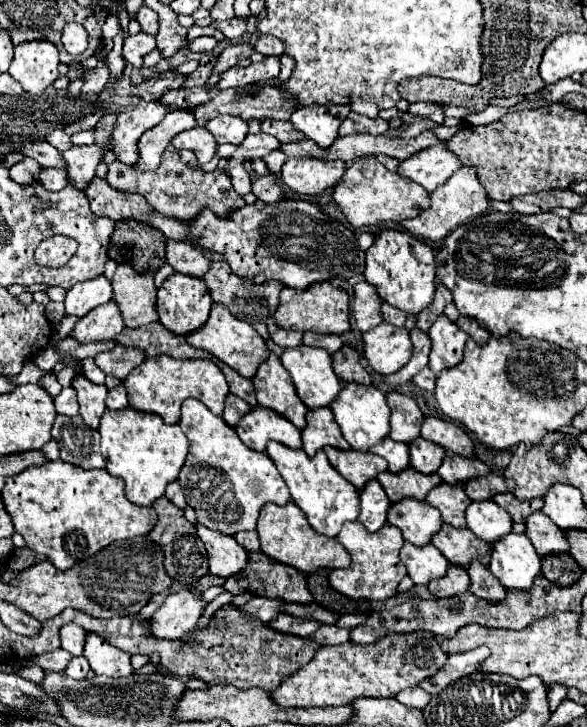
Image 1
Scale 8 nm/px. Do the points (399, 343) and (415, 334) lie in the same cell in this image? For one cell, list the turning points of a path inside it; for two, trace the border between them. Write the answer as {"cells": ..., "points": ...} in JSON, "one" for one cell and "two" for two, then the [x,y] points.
{"cells":"two","points":[[385,376],[393,375],[411,359],[413,345],[409,332]]}

